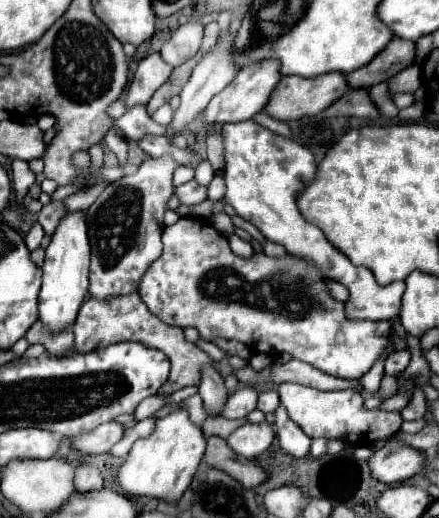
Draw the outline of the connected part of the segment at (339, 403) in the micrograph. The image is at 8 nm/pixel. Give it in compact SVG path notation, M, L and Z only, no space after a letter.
M281 384L277 388L281 406L287 410L289 418L301 426L301 430L311 436L323 436L323 438L345 438L353 446L371 446L379 438L393 436L401 428L401 416L399 412L383 412L383 410L365 410L363 398L357 390L333 390L333 392L321 392L309 386L301 384Z

